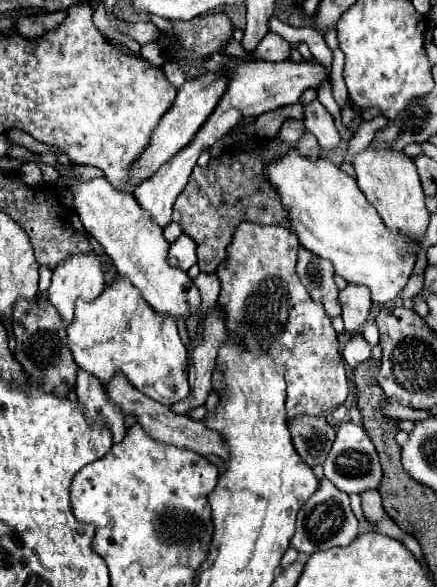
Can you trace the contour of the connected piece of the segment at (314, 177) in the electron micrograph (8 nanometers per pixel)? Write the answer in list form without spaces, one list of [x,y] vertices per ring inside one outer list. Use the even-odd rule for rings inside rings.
[[[290,151],[288,155],[280,157],[280,161],[270,163],[264,173],[266,173],[268,181],[280,193],[284,207],[290,211],[290,223],[292,223],[290,229],[298,235],[300,243],[308,251],[332,261],[336,273],[340,277],[344,277],[348,283],[366,285],[372,293],[372,303],[386,305],[390,301],[394,301],[396,297],[400,297],[400,293],[404,291],[404,287],[414,271],[414,265],[416,265],[416,255],[414,255],[416,243],[410,241],[408,237],[404,237],[402,233],[392,233],[392,229],[388,229],[384,225],[384,221],[378,215],[378,211],[374,209],[374,205],[364,197],[364,193],[356,185],[354,177],[348,177],[346,173],[342,173],[330,159],[320,157],[320,159],[312,161],[308,157],[302,157],[296,151]]]

